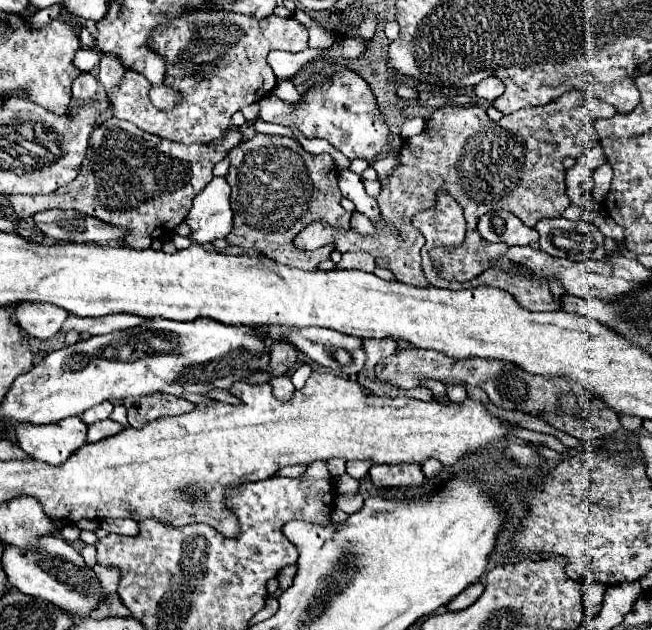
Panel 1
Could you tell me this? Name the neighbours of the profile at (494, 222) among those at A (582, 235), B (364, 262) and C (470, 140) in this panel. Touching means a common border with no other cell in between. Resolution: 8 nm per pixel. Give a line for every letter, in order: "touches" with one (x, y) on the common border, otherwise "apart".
A: touches (538, 235)
B: apart
C: touches (495, 210)

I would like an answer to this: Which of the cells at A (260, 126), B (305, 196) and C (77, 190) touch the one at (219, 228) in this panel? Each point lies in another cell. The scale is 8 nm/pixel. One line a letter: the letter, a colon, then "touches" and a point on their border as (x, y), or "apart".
A: apart
B: touches (230, 206)
C: touches (195, 196)

